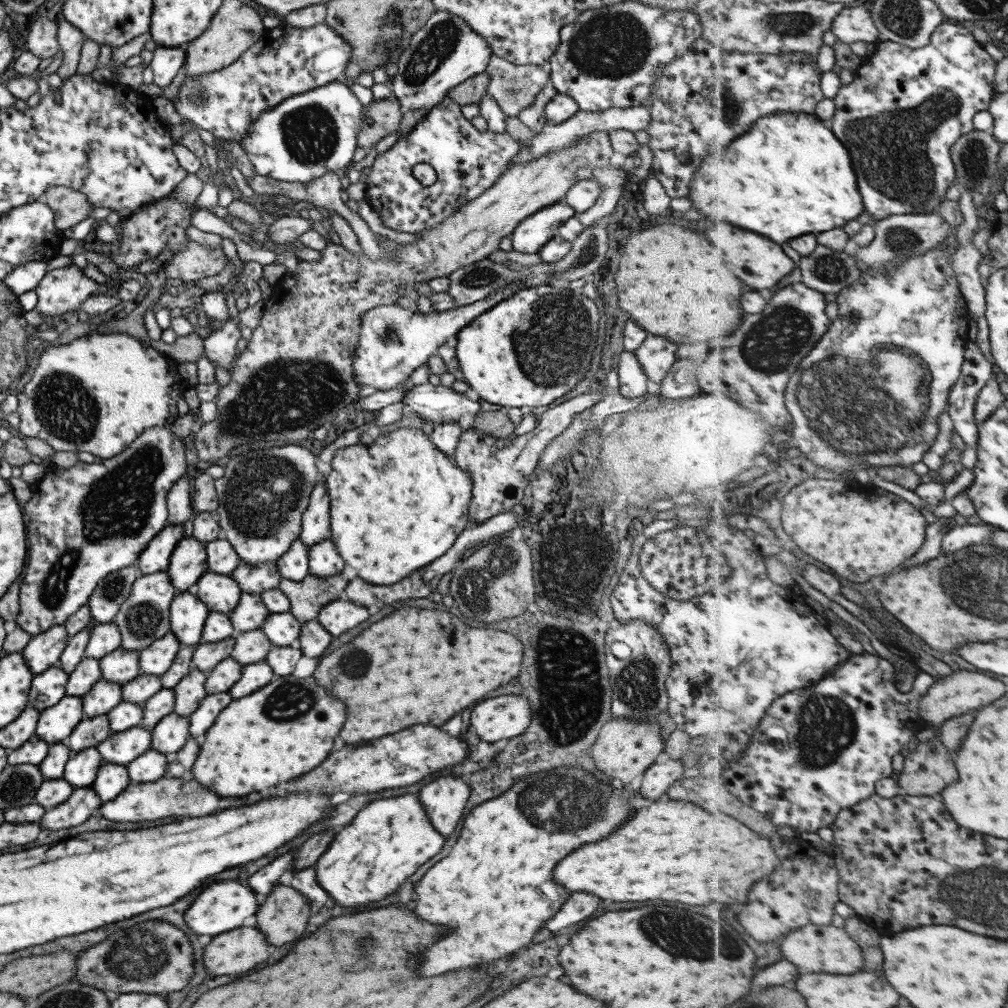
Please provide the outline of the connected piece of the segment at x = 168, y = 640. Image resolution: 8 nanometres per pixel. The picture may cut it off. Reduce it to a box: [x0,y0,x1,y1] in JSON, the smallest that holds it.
[138,631,180,676]

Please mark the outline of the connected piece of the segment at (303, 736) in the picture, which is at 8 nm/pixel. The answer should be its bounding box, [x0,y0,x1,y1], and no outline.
[191,674,345,798]

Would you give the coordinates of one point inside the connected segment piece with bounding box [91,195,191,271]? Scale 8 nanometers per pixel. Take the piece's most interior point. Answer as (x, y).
(159, 225)

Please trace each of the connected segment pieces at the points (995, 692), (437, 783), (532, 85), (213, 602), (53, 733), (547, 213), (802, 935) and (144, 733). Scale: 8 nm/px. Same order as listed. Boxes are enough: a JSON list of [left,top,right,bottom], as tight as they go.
[[921,670,1005,726],[417,773,469,837],[484,55,549,116],[192,572,241,615],[34,698,82,745],[511,202,575,254],[783,925,863,974],[96,725,150,766]]

